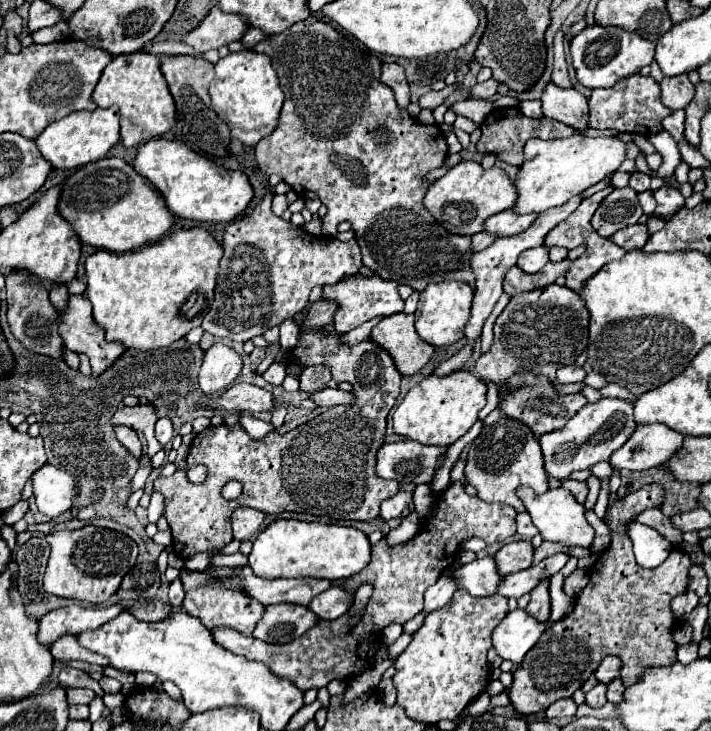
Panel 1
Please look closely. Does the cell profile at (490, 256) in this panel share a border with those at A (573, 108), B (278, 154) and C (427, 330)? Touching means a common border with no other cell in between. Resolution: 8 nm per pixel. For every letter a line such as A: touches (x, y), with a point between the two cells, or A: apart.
A: apart
B: touches (472, 271)
C: touches (470, 312)

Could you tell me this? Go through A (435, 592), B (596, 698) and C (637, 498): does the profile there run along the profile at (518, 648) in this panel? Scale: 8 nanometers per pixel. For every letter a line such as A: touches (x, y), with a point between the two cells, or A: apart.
A: apart
B: apart
C: touches (534, 644)

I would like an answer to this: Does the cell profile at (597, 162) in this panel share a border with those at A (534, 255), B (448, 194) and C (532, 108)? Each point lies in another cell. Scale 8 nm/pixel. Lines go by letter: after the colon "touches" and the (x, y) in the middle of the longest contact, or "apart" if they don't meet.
A: apart
B: touches (517, 194)
C: apart

